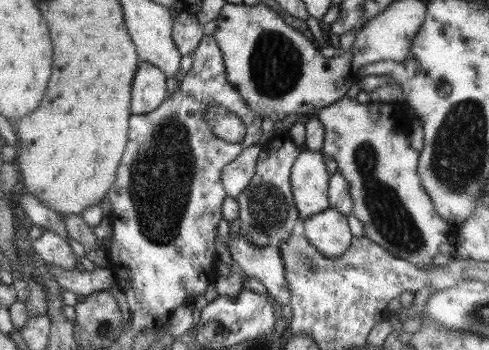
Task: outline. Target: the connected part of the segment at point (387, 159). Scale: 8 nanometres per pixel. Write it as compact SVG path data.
M346 98L320 109L316 115L325 130L320 151L335 159L338 173L349 183L352 214L363 225L364 237L390 250L395 257L414 262L419 269L431 269L431 261L439 253L439 245L449 237L449 227L435 210L430 195L423 189L424 185L421 185L417 167L419 153L409 145L407 137L413 125L407 107L401 103L360 104Z

